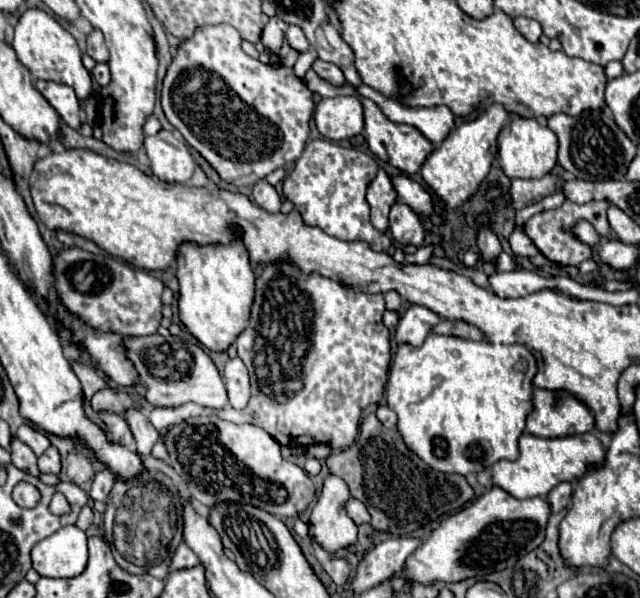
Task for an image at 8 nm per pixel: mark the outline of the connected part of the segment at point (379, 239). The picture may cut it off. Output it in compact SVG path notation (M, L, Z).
M327 139L309 141L293 171L283 179L283 195L289 199L305 225L319 227L331 237L343 241L365 241L375 251L387 251L391 241L369 221L369 205L365 191L377 175L377 161L357 149L347 149Z

